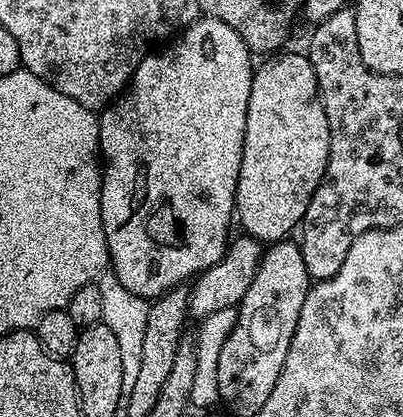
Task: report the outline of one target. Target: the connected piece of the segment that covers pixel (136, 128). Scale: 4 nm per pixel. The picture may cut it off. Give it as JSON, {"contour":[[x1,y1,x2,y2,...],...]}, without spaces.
{"contour":[[207,17,195,19,167,45,145,55,136,72,132,74,126,90,99,112,100,153,103,163,100,177,102,225,108,246,111,274,116,275,118,281,122,281,126,289,130,289,130,293,138,293,149,301,154,300,174,287,187,284,201,271,213,267,223,257,224,250,228,248,230,242,228,226,234,223,236,182,242,165,242,149,246,133,246,105,250,101,250,85,254,74,254,62,252,63,251,58,253,59,253,56,248,46,242,41,242,37,238,37,238,33,234,33,234,29,230,29,230,25,222,25,222,21]]}

